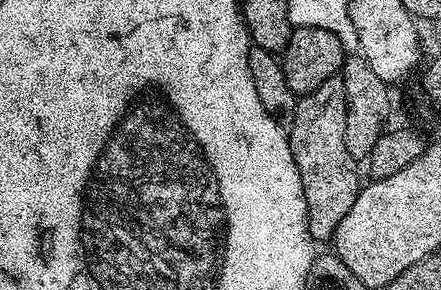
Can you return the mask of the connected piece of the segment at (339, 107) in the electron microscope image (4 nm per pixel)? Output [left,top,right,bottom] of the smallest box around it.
[287,75,362,241]

